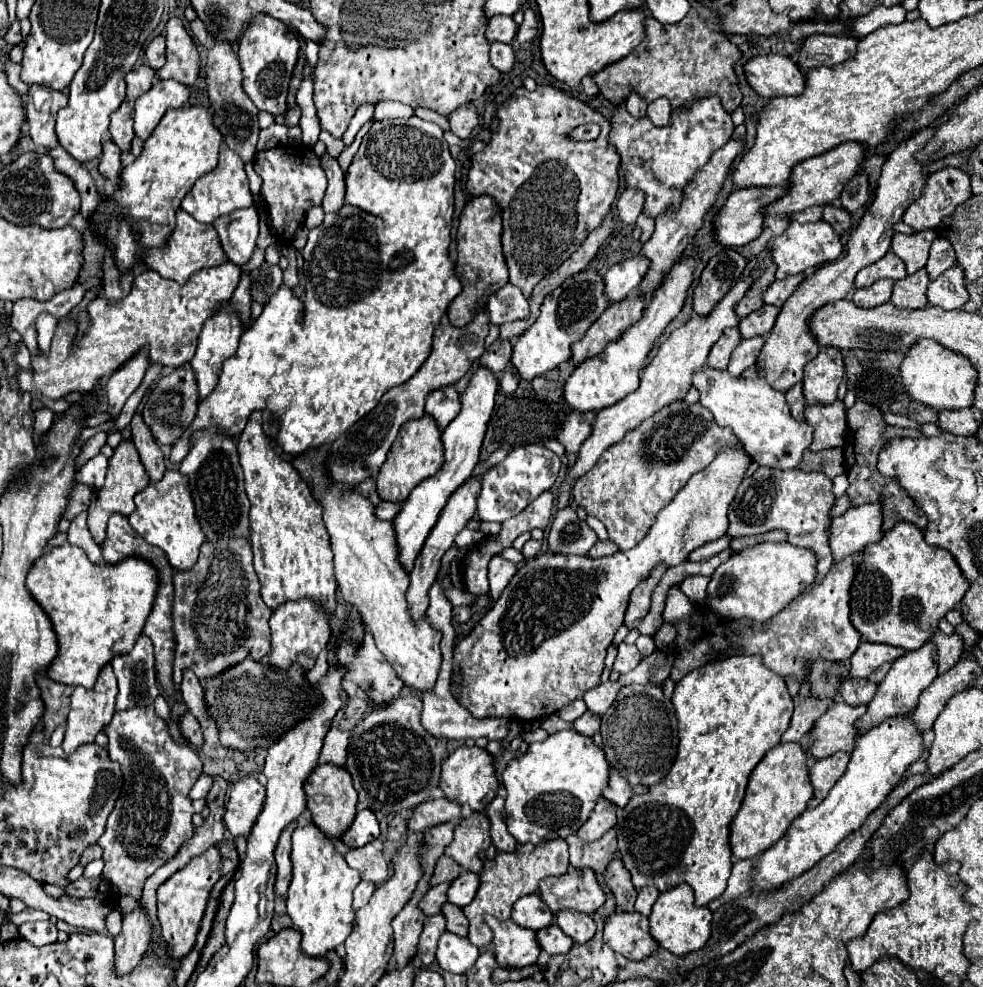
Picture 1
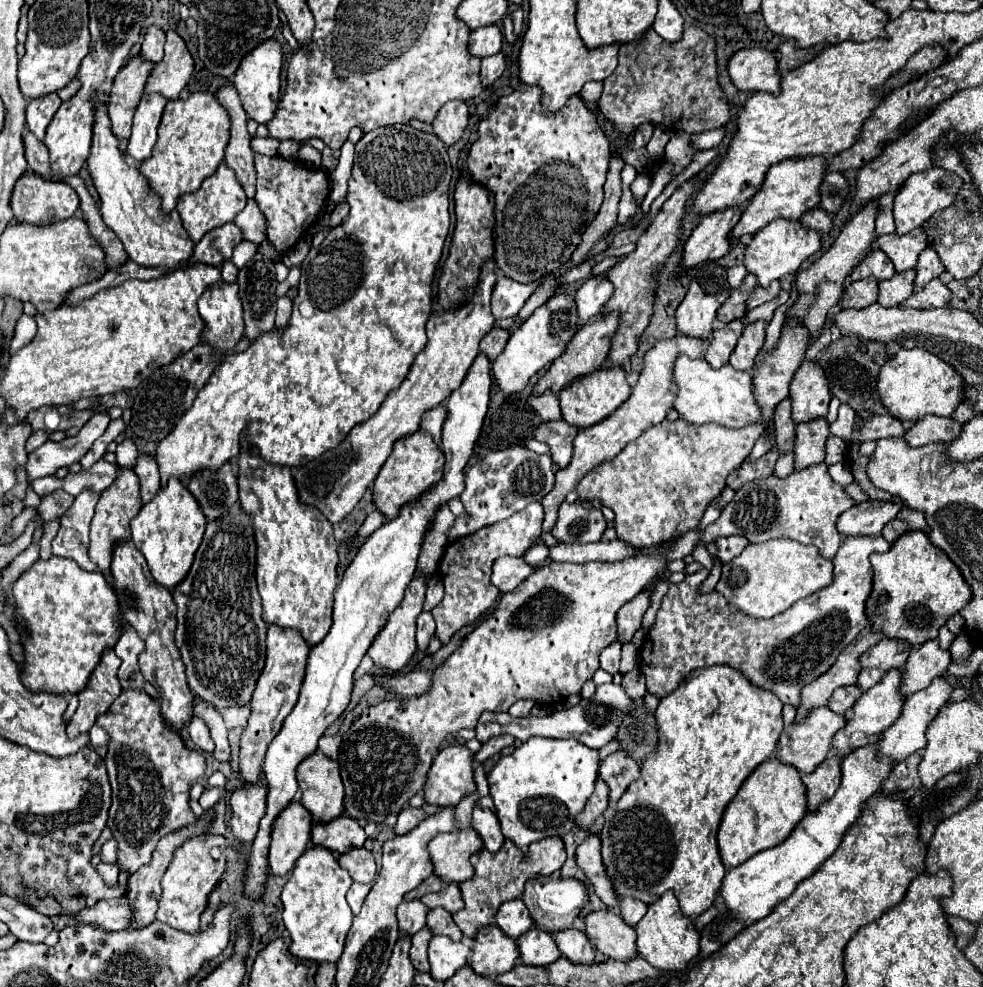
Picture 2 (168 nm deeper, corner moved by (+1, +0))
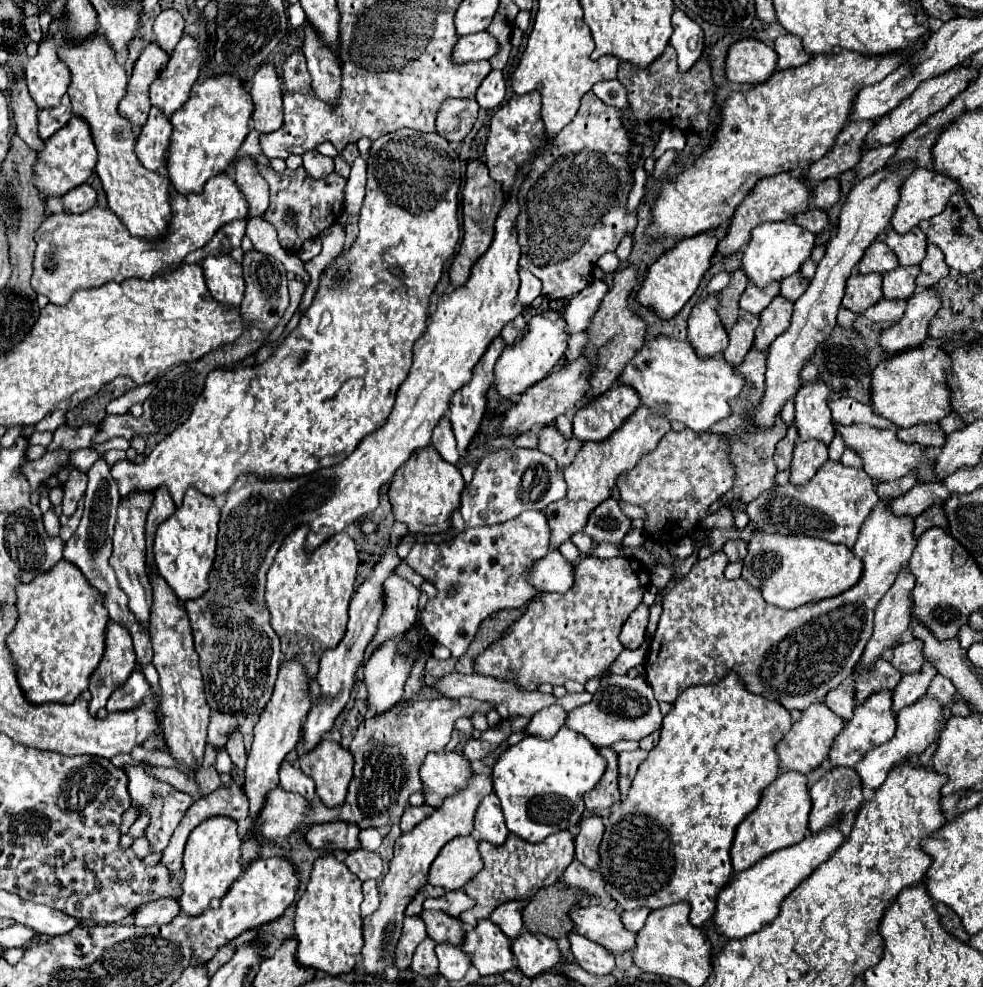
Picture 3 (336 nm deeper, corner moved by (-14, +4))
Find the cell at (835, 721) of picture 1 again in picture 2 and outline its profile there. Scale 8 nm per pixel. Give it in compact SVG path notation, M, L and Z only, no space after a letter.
M822 706L822 708L812 708L812 712L806 714L806 718L802 722L790 724L782 730L780 740L778 740L778 752L776 752L776 760L780 760L782 764L790 764L794 766L800 774L810 774L814 772L814 768L824 762L826 754L832 750L832 738L834 734L844 728L846 718L840 714L834 714L830 708Z

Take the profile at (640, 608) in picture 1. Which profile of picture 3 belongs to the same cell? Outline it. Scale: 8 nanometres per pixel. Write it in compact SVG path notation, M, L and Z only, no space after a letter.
M639 604L639 608L635 608L635 612L627 618L623 630L621 630L621 644L625 648L639 648L641 642L645 640L645 630L647 630L647 624L649 624L649 606L645 604Z

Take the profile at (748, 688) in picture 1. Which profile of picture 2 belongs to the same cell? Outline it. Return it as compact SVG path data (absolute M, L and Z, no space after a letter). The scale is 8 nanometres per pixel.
M712 666L692 672L676 692L660 700L654 716L658 728L656 752L644 758L640 764L640 778L604 812L606 822L600 830L602 862L618 898L632 896L644 904L652 904L660 900L664 892L672 890L680 902L682 914L696 918L714 904L726 874L716 842L724 810L744 780L774 754L784 728L782 704L772 692L752 688L734 668Z

